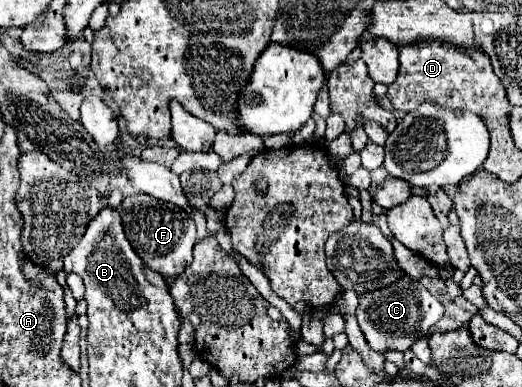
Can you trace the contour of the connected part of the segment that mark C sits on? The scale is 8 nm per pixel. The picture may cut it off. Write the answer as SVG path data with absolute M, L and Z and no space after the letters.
M408 275L394 281L394 285L388 285L384 289L376 289L374 293L362 293L358 297L358 309L356 319L360 323L360 329L368 341L368 345L378 351L408 351L414 341L428 335L430 327L440 321L444 315L444 305L428 293L420 281L410 279Z

